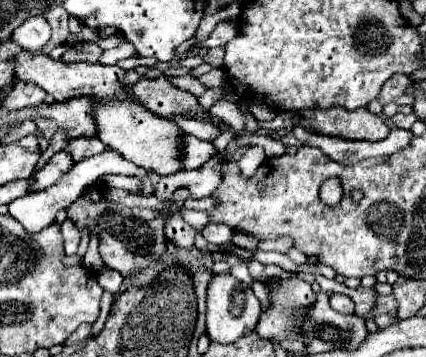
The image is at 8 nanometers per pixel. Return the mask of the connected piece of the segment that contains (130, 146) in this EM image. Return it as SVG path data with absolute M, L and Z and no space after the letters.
M24 50L16 58L16 78L30 80L44 88L56 102L64 102L76 96L86 96L94 102L92 114L94 124L98 128L98 138L110 146L112 150L120 152L126 160L142 166L146 170L154 170L160 176L178 172L178 150L174 150L174 142L182 132L166 118L146 110L122 82L126 72L120 66L102 66L102 64L64 64L60 60L52 60L48 56L34 56L32 52Z

